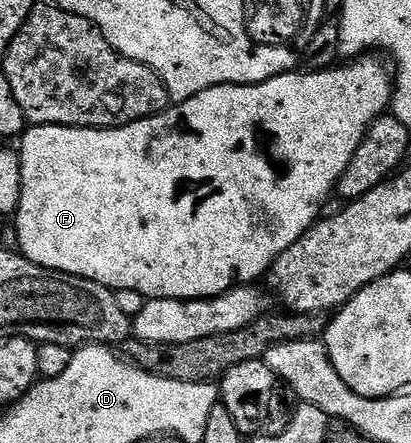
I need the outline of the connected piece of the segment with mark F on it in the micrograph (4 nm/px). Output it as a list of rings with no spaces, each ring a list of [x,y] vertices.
[[[359,56],[349,64],[338,64],[326,70],[310,70],[305,72],[306,74],[298,74],[299,72],[276,74],[272,80],[261,82],[255,86],[217,86],[216,88],[208,88],[188,100],[171,105],[169,108],[161,110],[158,114],[153,114],[151,118],[145,118],[127,126],[116,126],[108,130],[91,130],[81,126],[31,125],[20,138],[20,143],[22,142],[20,153],[22,156],[22,171],[24,172],[24,188],[20,196],[16,221],[18,221],[18,242],[22,245],[20,247],[21,253],[29,262],[34,262],[37,266],[43,266],[45,270],[59,270],[65,274],[75,274],[81,278],[92,280],[101,286],[107,286],[109,290],[115,292],[120,290],[140,292],[147,300],[151,298],[215,298],[224,292],[234,289],[235,286],[257,283],[257,278],[265,270],[267,273],[273,267],[275,260],[284,252],[288,252],[288,248],[292,248],[292,244],[296,244],[296,240],[300,240],[300,236],[304,236],[304,232],[311,230],[314,227],[314,223],[323,217],[322,205],[329,200],[330,194],[332,198],[332,195],[337,191],[338,182],[344,176],[348,164],[352,164],[352,160],[356,156],[356,150],[362,146],[362,142],[365,140],[371,126],[373,126],[376,119],[382,117],[383,114],[391,109],[394,101],[395,79],[392,77],[387,63],[381,57],[378,57],[379,59],[374,57],[378,56]]]

